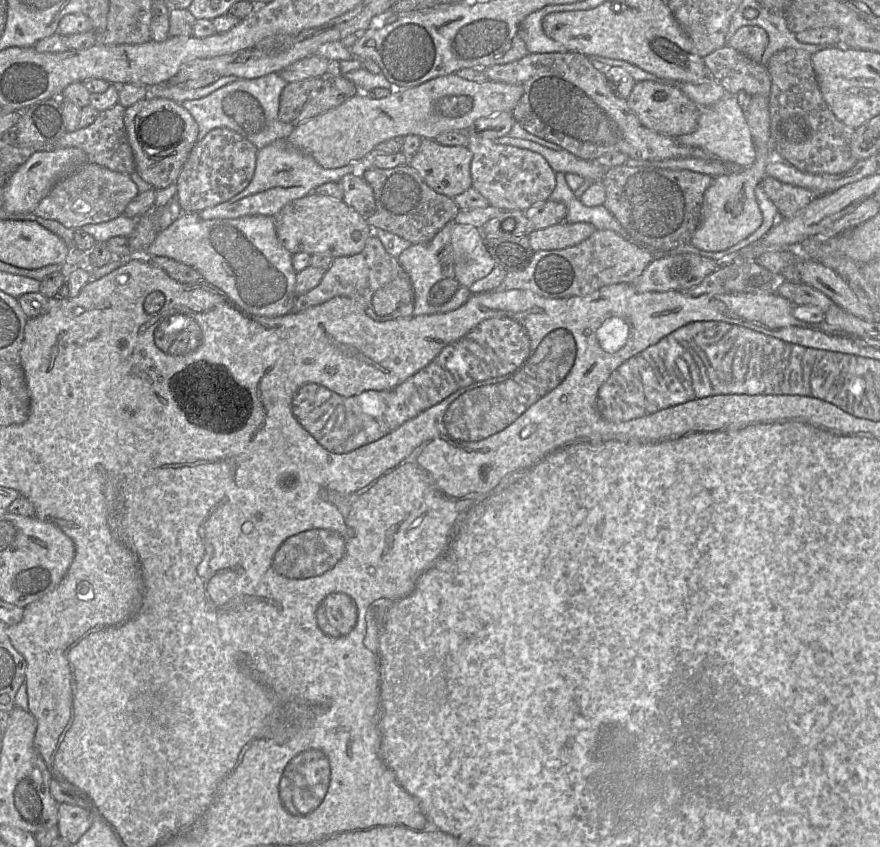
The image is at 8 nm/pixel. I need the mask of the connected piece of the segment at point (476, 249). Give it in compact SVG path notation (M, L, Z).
M455 224L451 242L455 278L462 287L469 287L487 276L497 265L485 245L481 229L473 225Z

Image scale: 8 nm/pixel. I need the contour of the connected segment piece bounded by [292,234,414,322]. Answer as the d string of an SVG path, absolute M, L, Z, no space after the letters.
M371 234L366 240L364 249L358 254L334 258L330 267L325 271L321 282L310 291L297 296L292 312L298 313L323 304L336 296L344 296L359 303L366 314L378 322L411 317L414 312L413 301L402 304L395 311L385 316L379 316L372 305L374 293L379 288L392 282L404 271L398 260L387 253L381 240Z

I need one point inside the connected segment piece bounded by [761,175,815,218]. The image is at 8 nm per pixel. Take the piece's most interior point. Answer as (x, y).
(789, 199)

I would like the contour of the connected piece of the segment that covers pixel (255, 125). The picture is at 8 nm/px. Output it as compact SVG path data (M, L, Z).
M236 91L229 94L223 99L222 108L245 132L259 132L266 125L261 103L247 92Z

